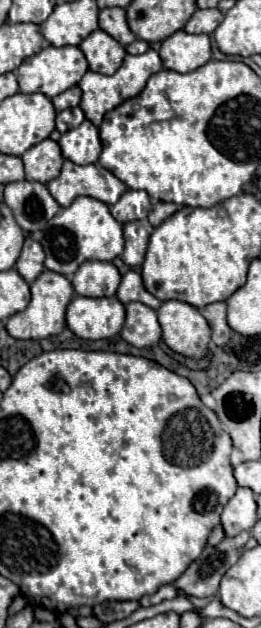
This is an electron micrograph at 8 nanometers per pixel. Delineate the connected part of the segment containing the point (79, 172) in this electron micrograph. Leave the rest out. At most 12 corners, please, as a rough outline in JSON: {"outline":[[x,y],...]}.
{"outline":[[65,160],[47,188],[63,208],[79,196],[111,206],[127,186],[101,164]]}

